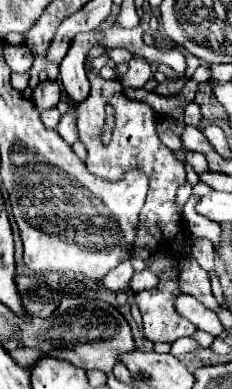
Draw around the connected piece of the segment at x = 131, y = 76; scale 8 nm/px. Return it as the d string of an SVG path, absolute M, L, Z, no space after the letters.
M133 57L129 61L129 71L121 77L121 85L141 89L149 81L149 77L151 77L151 65L141 57Z

